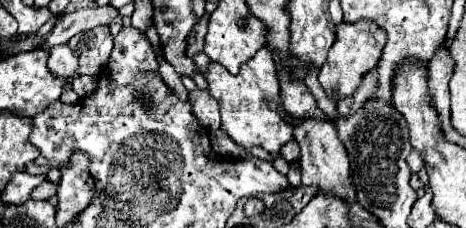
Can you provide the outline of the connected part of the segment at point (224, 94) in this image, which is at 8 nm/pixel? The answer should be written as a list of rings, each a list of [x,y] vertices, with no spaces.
[[[260,48],[248,62],[240,66],[240,72],[236,76],[230,74],[224,66],[212,62],[206,80],[212,98],[216,98],[220,104],[222,130],[246,152],[258,146],[270,154],[280,154],[280,148],[294,138],[292,126],[286,122],[286,114],[280,106],[280,86],[268,48]]]

